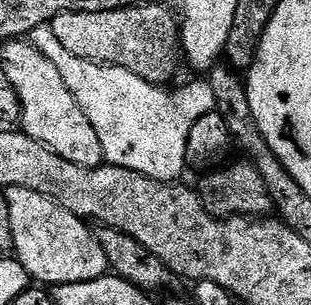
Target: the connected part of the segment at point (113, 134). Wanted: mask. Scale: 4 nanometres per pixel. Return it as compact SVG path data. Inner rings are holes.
M52 25L35 28L27 38L59 68L63 84L67 84L79 108L83 108L83 116L91 120L91 128L95 128L99 144L103 144L103 156L108 165L127 168L160 182L180 179L180 174L187 170L187 136L191 136L195 120L217 109L215 92L208 80L169 90L173 88L151 84L135 76L135 72L127 72L127 68L104 66L101 62L74 56L63 48Z

